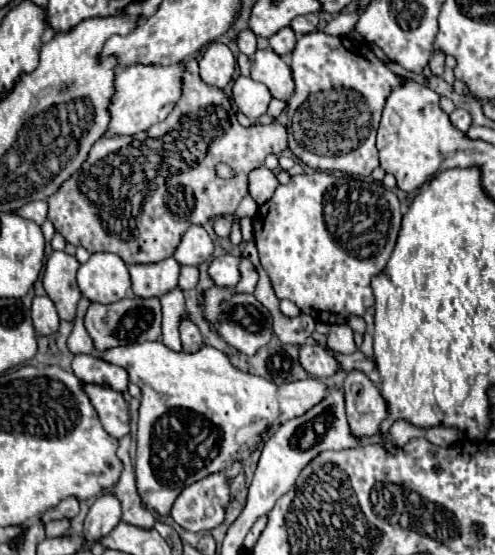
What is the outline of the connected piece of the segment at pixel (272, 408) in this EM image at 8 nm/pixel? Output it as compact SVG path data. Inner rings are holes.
M137 342L117 348L93 350L93 354L109 364L121 366L129 374L129 382L141 388L141 408L139 408L139 434L137 434L137 494L141 504L151 514L159 514L161 518L169 516L169 508L181 490L213 472L221 472L227 464L235 460L245 460L255 450L255 436L263 436L263 432L275 422L285 408L285 416L295 418L313 408L327 392L327 386L317 380L297 380L283 386L277 386L261 376L253 376L237 370L229 358L213 348L203 344L197 352L173 352L163 342Z

